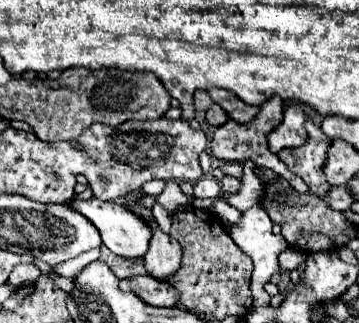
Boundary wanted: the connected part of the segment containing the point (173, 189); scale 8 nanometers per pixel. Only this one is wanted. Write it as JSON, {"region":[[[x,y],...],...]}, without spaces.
{"region":[[[168,181],[168,183],[166,183],[166,189],[164,189],[164,193],[160,193],[158,203],[160,203],[162,207],[166,207],[170,213],[180,211],[180,209],[186,209],[188,205],[192,207],[192,199],[188,199],[188,197],[180,191],[178,183],[174,183],[174,181]]]}

